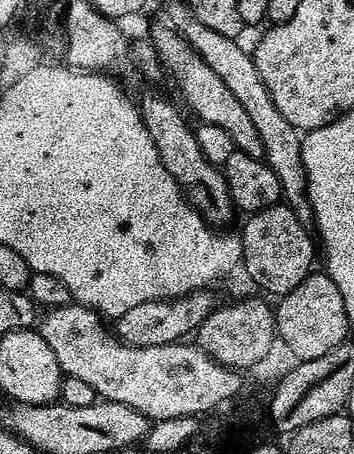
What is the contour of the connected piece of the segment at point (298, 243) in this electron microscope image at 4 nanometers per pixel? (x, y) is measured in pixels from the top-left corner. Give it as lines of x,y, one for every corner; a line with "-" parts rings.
285,202
273,204
259,212
249,213
245,220
246,225
240,229
241,267
244,272
246,268
251,282
256,287
271,292
274,298
280,298
284,294
296,290
296,286
300,286
300,282
304,282
304,278
308,278
315,267
316,240
311,229
302,224
300,218
296,218
290,205

